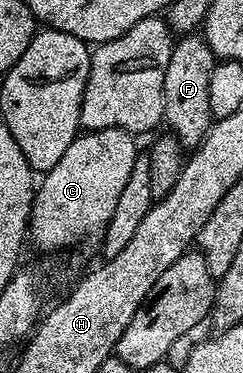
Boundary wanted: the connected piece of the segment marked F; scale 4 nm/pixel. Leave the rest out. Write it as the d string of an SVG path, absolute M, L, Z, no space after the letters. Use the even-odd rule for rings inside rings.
M201 33L180 36L171 49L167 73L163 73L163 123L177 136L182 148L196 149L205 140L205 134L215 122L211 113L210 86L211 73L218 62Z

